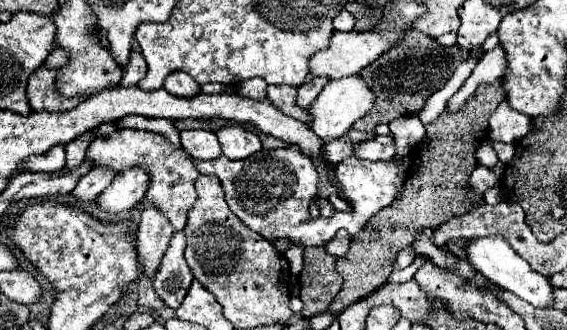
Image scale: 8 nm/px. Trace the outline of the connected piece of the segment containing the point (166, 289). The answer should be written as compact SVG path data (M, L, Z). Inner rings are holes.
M174 232L170 246L162 258L160 270L154 276L154 290L170 308L178 308L182 304L186 290L194 280L184 260L184 248L186 248L186 234Z

